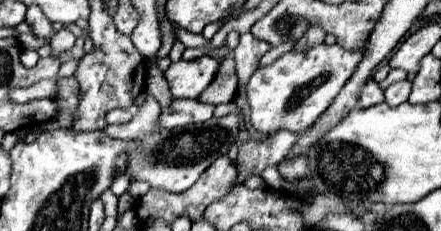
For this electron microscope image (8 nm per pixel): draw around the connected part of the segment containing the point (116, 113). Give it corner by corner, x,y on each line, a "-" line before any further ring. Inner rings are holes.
114,108
106,114
106,120
108,124
116,124
116,122
128,122
132,118
132,110
126,110
126,108

